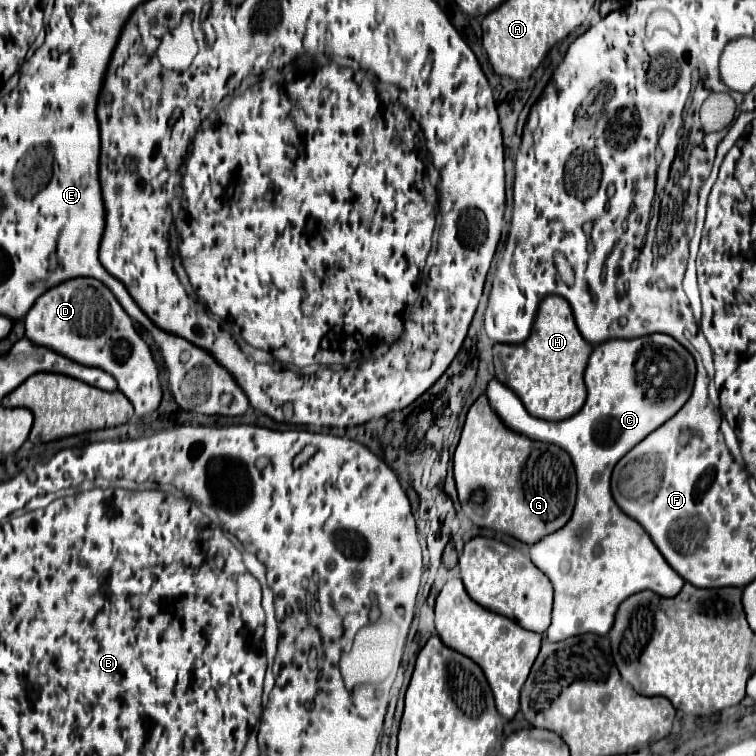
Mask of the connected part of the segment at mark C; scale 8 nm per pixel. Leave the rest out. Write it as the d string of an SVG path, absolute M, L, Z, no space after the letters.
M649 334L649 336L635 338L635 340L607 340L603 344L597 344L593 348L593 354L591 354L587 370L584 372L587 402L575 416L561 420L561 422L549 422L549 420L541 420L541 418L527 414L523 402L519 402L515 392L511 392L499 380L489 382L487 396L501 420L511 430L525 434L531 440L561 446L573 458L573 464L577 470L579 490L577 490L577 504L575 504L571 520L561 530L547 534L543 540L539 540L531 546L533 564L543 574L549 576L549 580L555 588L553 620L545 632L547 640L561 642L571 636L579 636L579 634L587 634L587 632L605 636L613 626L613 618L615 618L619 604L625 598L629 598L631 594L637 594L641 590L655 590L655 594L659 594L659 596L675 596L683 588L685 580L667 564L663 554L653 544L651 536L641 528L639 522L629 518L615 504L611 490L609 490L609 478L613 472L613 466L633 446L637 446L645 436L649 436L653 430L657 430L661 424L665 424L671 416L675 416L675 412L689 400L691 390L693 390L693 380L695 380L693 356L671 336Z

